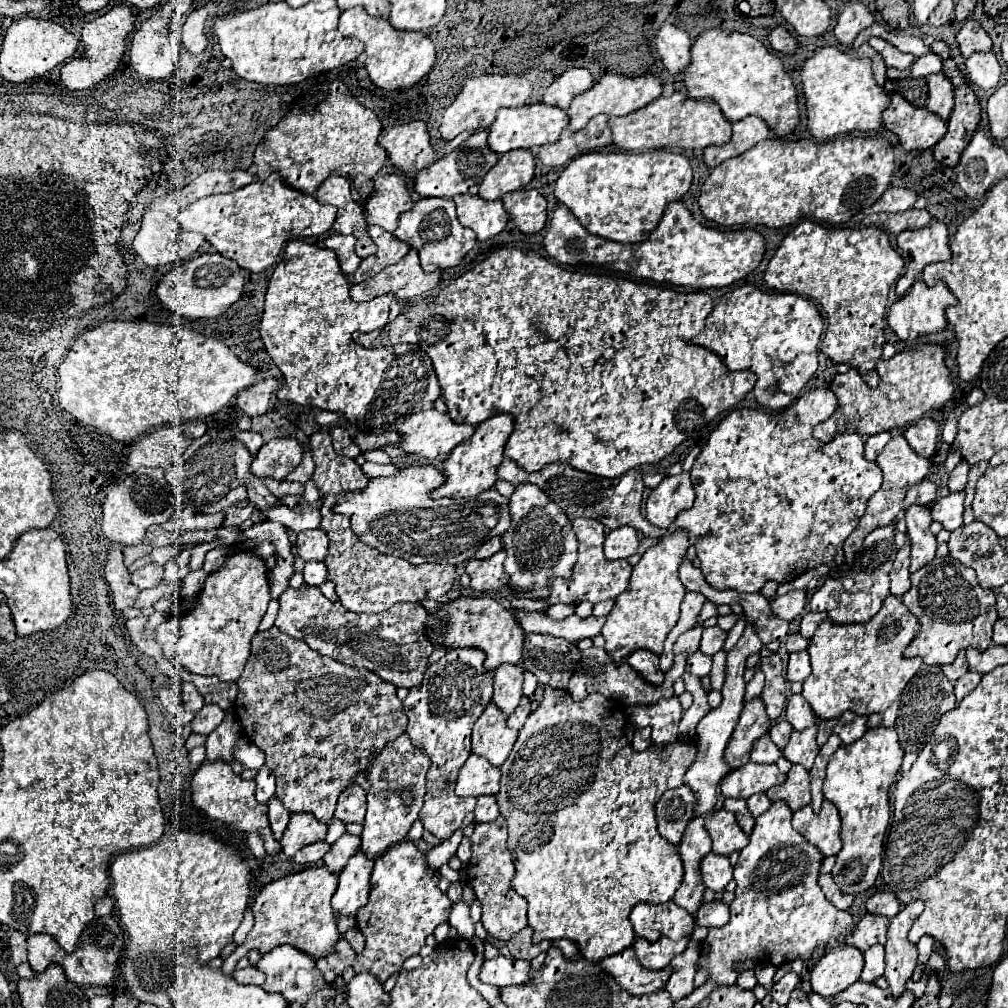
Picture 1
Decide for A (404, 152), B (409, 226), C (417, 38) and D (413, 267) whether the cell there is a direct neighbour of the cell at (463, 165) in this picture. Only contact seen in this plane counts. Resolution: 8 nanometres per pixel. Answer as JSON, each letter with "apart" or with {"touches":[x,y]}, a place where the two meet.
{"A":{"touches":[425,167]},"B":{"touches":[436,196]},"C":"apart","D":"apart"}

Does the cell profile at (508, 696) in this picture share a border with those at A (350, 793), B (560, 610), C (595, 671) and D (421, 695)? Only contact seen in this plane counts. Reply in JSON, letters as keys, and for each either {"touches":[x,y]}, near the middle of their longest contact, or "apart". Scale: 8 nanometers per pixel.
{"A":"apart","B":"apart","C":"apart","D":{"touches":[492,685]}}

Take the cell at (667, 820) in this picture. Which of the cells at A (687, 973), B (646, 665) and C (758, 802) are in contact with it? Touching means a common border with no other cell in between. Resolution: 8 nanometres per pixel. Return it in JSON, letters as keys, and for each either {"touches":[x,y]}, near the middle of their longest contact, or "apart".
{"A":"apart","B":"apart","C":"apart"}

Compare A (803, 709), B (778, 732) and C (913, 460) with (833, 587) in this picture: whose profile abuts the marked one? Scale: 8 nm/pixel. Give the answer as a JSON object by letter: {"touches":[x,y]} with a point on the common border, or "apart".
{"A":"apart","B":"apart","C":{"touches":[863,542]}}

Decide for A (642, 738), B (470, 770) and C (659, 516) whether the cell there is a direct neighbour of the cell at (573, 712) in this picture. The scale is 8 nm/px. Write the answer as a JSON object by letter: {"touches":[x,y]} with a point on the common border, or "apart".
{"A":{"touches":[639,750]},"B":{"touches":[499,781]},"C":"apart"}

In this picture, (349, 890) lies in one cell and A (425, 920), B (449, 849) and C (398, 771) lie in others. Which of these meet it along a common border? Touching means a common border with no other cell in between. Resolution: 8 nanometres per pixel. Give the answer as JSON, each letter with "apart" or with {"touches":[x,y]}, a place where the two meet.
{"A":{"touches":[369,889]},"B":"apart","C":{"touches":[364,852]}}

